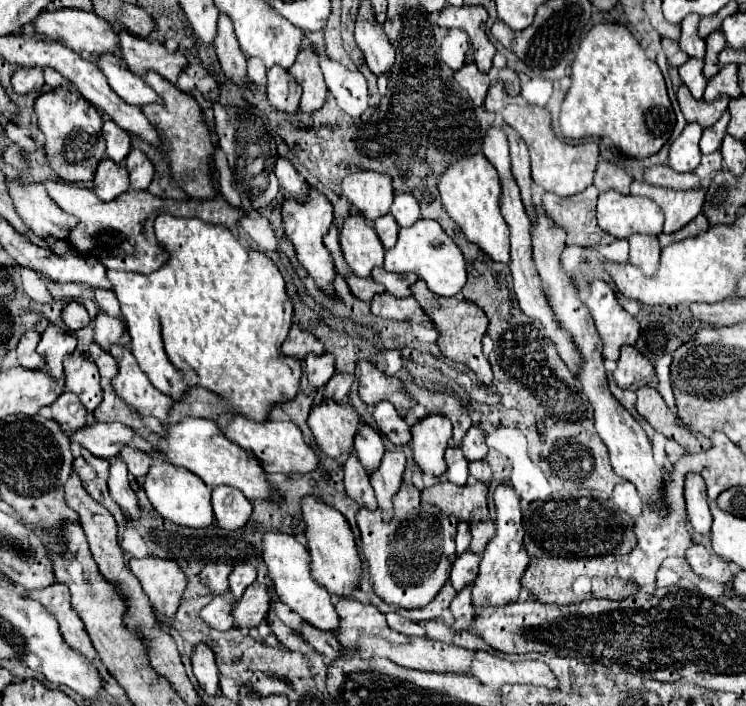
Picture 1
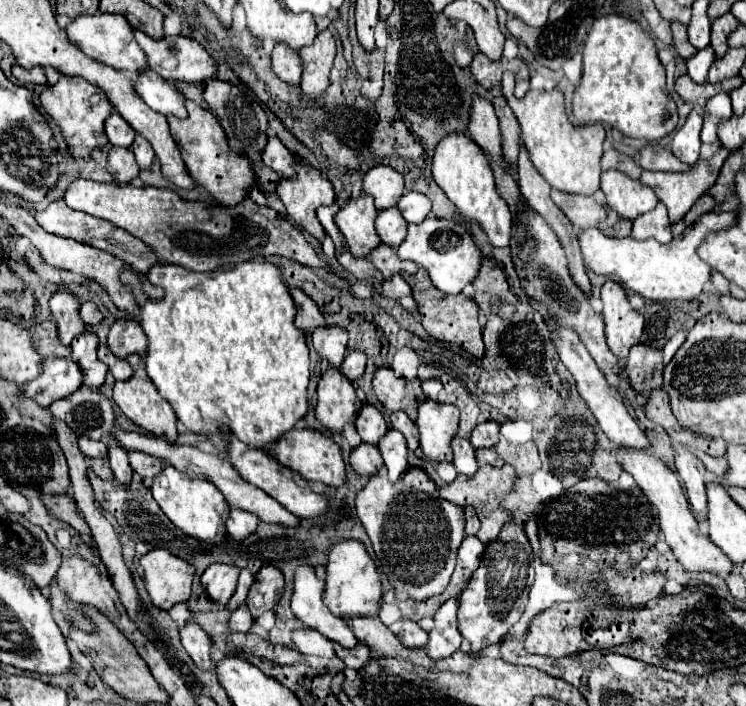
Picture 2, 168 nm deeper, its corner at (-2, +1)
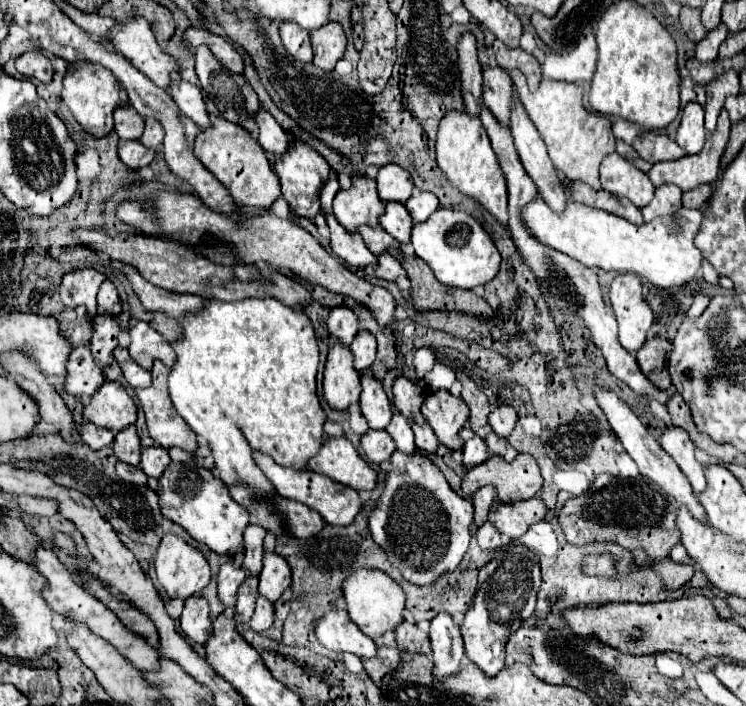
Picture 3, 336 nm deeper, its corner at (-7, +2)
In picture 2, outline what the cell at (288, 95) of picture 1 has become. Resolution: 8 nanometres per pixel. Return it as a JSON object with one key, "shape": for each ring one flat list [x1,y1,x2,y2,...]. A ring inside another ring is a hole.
{"shape":[[276,43,272,51,272,71,280,77,280,81,288,85,300,85,302,61,296,51,286,47,284,43]]}

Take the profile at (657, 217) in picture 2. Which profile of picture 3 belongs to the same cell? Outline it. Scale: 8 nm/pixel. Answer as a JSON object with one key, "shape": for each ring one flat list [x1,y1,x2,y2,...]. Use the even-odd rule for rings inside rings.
{"shape":[[663,184,661,188,657,188,653,200,645,208,641,208,645,222,677,212,681,208,681,194,681,188,677,188,675,184]]}

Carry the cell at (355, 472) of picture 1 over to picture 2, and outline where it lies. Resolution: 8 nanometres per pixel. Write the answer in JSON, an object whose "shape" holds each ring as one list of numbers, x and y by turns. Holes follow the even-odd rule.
{"shape":[[362,443,362,445,358,445,358,447,352,451,352,455,350,455,350,465,352,465,354,473,358,473,358,477,360,477,362,481,366,481,368,477,376,475,384,463,382,463,382,457,380,457,378,447,368,445,368,443]]}

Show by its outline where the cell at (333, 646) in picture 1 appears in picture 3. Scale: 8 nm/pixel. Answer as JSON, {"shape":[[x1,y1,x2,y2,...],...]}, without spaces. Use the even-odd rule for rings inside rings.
{"shape":[[381,647,378,650,377,656,375,658,365,658,363,660,363,666,367,670,367,674,371,676,371,680,375,684,381,684,383,676,395,672,401,664,401,652,397,650,397,647]]}

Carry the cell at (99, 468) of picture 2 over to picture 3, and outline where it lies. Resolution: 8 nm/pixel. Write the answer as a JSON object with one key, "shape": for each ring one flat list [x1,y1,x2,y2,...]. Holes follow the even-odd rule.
{"shape":[[117,462,117,474,123,482,131,482,131,484,147,484,147,476,143,470,139,470,137,466,129,466,123,462]]}

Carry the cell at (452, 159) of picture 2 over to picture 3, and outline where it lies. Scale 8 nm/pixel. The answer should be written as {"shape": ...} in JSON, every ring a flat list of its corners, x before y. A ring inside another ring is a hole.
{"shape":[[447,112,439,124,437,132,437,164,451,180,451,184,463,194,475,198,487,212,491,212,499,222,507,222,507,188,497,156,485,136,481,120,473,120,467,112]]}

